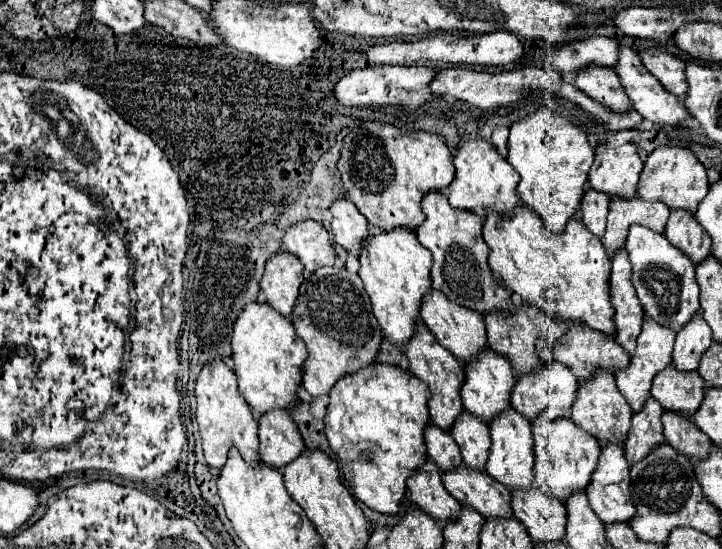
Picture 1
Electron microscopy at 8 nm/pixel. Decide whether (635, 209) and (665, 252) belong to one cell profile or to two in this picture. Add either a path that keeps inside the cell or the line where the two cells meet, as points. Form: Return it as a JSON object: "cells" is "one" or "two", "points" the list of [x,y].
{"cells":"two","points":[[625,247],[629,228],[633,224],[642,224],[644,227],[651,228],[652,231],[664,233]]}

